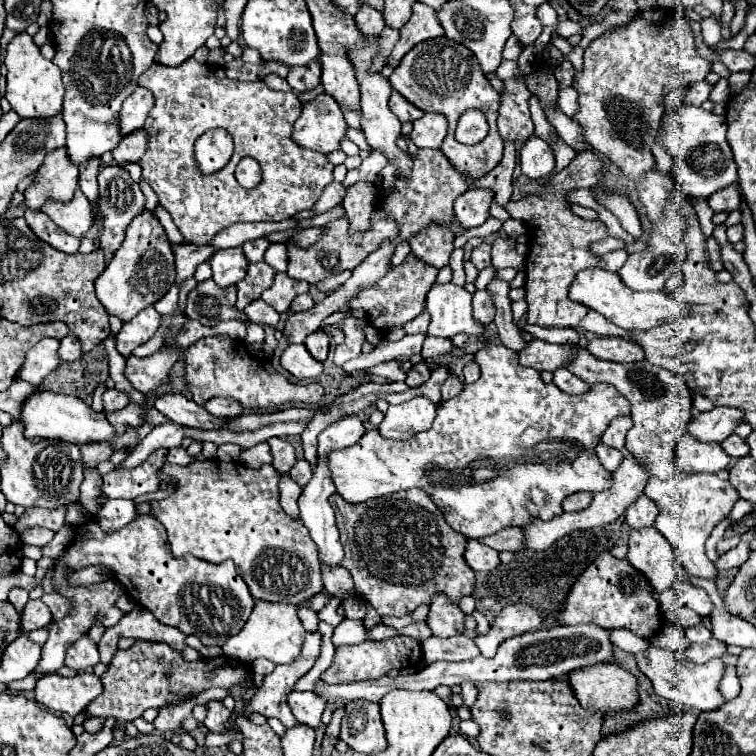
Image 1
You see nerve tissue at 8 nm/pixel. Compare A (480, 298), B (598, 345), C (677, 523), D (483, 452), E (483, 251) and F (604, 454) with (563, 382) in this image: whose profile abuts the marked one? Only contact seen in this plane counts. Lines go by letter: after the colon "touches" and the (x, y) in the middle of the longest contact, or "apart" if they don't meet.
A: apart
B: apart
C: touches (578, 377)
D: touches (569, 392)
E: apart
F: apart

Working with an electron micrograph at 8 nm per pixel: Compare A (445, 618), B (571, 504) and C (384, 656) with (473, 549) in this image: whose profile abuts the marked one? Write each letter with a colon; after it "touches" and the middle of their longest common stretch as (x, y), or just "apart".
A: apart
B: apart
C: apart

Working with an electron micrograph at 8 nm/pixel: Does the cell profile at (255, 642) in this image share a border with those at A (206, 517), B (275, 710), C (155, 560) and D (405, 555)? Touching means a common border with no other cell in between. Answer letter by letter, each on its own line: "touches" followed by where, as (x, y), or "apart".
A: touches (277, 602)
B: touches (298, 653)
C: touches (244, 623)
D: apart

